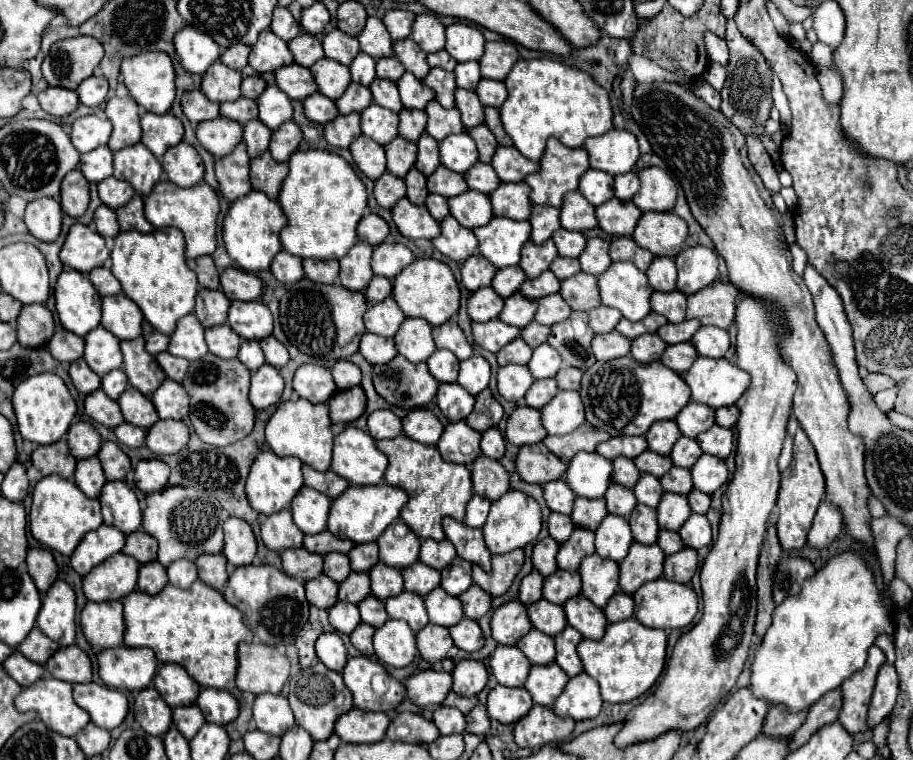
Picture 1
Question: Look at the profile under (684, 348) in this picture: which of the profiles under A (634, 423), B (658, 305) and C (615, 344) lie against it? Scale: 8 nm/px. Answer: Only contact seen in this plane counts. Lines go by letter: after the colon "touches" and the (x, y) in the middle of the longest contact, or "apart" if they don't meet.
A: touches (670, 368)
B: apart
C: apart

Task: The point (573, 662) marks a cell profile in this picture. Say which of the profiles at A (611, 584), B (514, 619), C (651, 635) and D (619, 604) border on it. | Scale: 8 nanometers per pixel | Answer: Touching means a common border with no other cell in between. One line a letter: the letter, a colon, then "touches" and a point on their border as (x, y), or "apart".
A: apart
B: apart
C: touches (579, 655)
D: apart

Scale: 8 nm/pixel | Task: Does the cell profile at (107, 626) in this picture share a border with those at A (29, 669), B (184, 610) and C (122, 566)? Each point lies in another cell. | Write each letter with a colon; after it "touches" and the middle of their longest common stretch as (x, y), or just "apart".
A: apart
B: touches (124, 621)
C: touches (104, 600)

